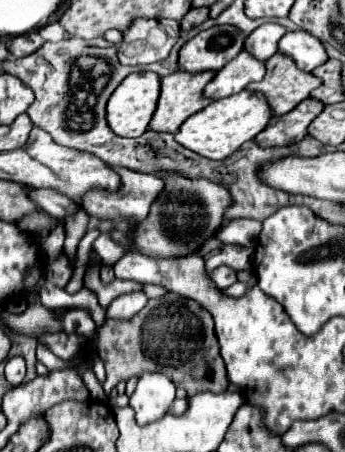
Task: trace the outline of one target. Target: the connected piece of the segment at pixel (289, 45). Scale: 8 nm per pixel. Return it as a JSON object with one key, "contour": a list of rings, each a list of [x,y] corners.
{"contour":[[[287,32],[279,42],[279,52],[293,58],[303,72],[311,72],[327,60],[323,44],[309,32]]]}

